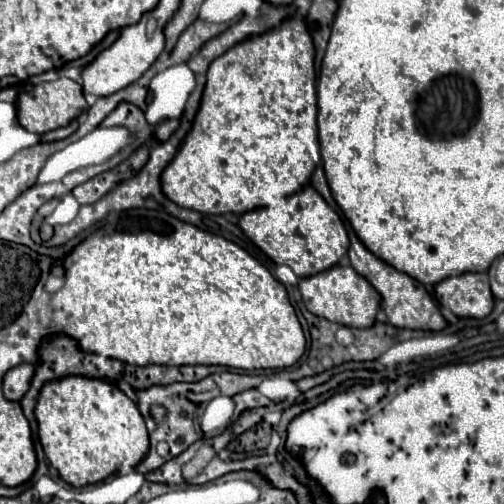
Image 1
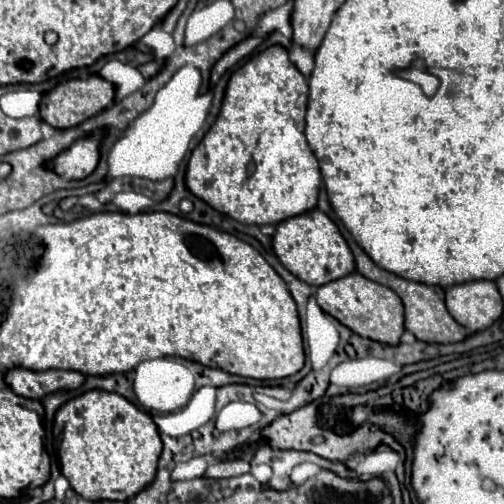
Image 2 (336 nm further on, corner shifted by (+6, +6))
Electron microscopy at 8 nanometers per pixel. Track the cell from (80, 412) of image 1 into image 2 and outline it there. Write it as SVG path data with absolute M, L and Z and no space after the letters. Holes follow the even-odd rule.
M89 390L71 398L55 412L53 440L57 444L61 474L85 500L127 500L141 492L157 470L161 438L151 416L121 394Z

